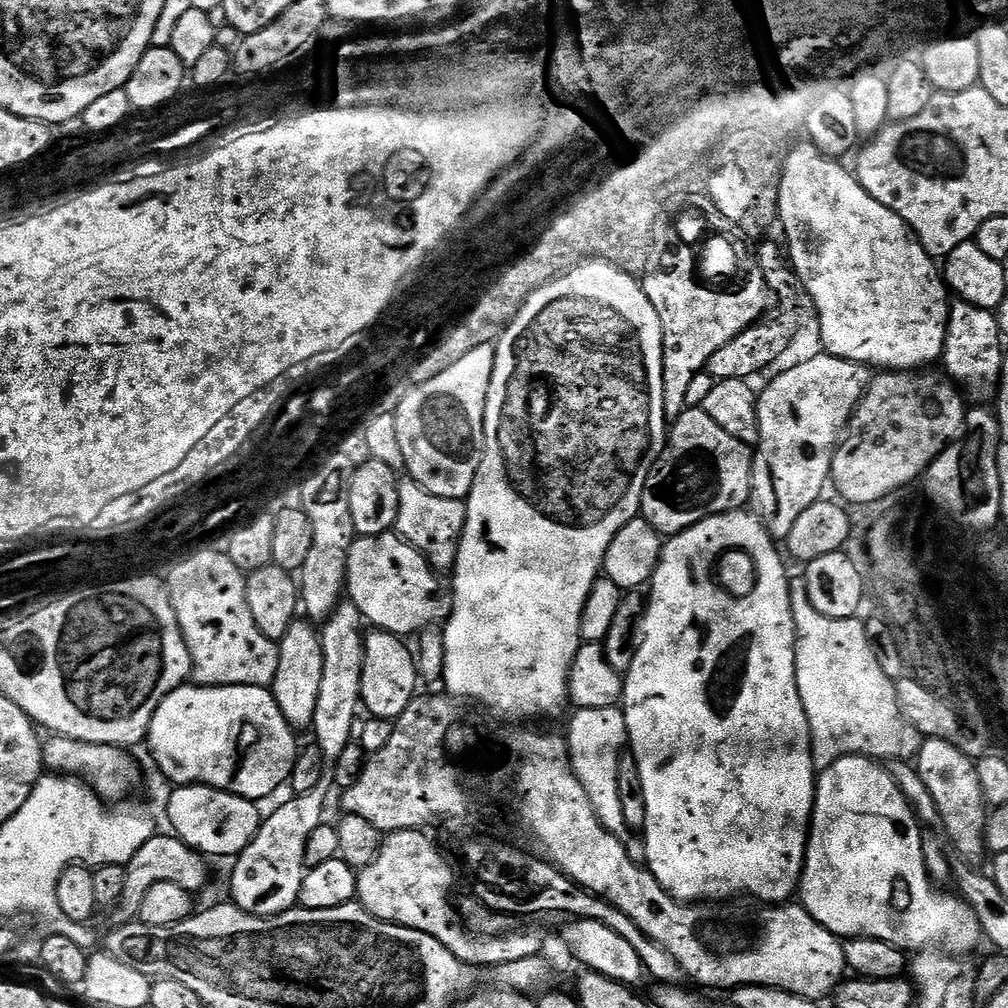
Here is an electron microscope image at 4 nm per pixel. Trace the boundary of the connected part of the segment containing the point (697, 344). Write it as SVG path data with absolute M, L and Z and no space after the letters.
M672 272L672 276L668 276L668 284L664 284L664 280L656 280L656 284L652 284L652 280L642 280L642 283L646 298L650 298L662 322L664 415L667 419L676 420L687 407L686 392L698 366L707 365L719 348L735 338L732 332L728 332L728 324L732 324L728 316L732 316L732 312L740 312L740 332L745 332L761 319L756 312L756 292L760 292L766 284L763 279L756 278L756 287L743 285L748 292L742 286L734 292L719 292L714 288L716 286L709 286L696 276L688 280L684 272L680 272L680 276Z

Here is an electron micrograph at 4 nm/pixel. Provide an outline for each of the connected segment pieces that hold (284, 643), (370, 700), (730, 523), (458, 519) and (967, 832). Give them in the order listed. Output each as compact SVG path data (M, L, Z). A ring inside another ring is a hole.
M296 618L278 641L278 674L270 686L272 697L276 699L278 710L286 718L293 730L311 729L318 692L321 687L323 654L320 645L321 633L307 619Z
M372 630L363 637L364 662L361 666L360 700L368 707L367 715L377 720L395 721L417 695L418 673L414 652L401 637L393 632Z
M737 510L711 516L671 537L663 545L660 562L652 574L650 587L646 592L644 615L638 625L634 662L624 676L622 704L628 727L630 755L636 760L645 794L646 816L642 839L646 867L675 900L704 902L709 898L732 898L737 894L751 894L757 901L779 904L791 901L800 887L804 855L808 849L808 830L812 823L812 808L816 804L818 770L812 761L812 731L796 685L796 627L790 606L790 572L784 569L785 557L782 552L780 557L776 544L777 541L768 533L764 521L757 517L755 511ZM723 548L747 550L756 559L756 568L760 568L760 584L756 584L756 592L752 592L748 600L728 600L728 596L724 596L724 592L720 592L720 588L716 588L716 584L708 580L708 563Z
M411 478L400 480L398 486L398 518L395 533L401 536L407 544L413 544L433 566L440 564L455 565L456 555L460 549L460 539L466 526L468 505L458 498L438 498L438 494L430 494L418 482Z
M925 739L920 745L920 753L916 755L914 767L922 782L926 782L930 798L934 798L947 843L952 843L968 862L975 861L975 856L985 855L984 828L988 825L990 812L978 782L973 757L962 754L962 750L950 742Z

